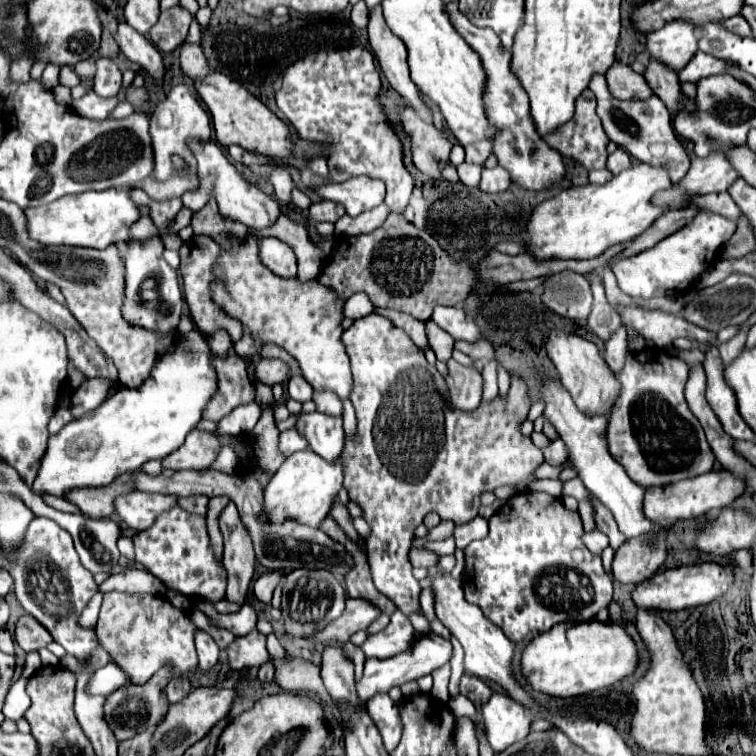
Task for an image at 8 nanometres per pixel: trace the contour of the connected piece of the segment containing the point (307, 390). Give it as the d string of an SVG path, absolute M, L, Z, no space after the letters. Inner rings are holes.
M299 375L291 377L289 383L287 383L287 393L291 399L299 401L299 403L305 403L305 401L311 401L311 395L313 395L313 387Z

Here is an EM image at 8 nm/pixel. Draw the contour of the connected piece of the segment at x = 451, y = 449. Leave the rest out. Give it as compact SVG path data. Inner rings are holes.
M375 313L357 319L347 331L343 331L343 345L351 357L351 403L355 407L359 427L359 441L347 441L341 455L345 463L343 485L349 493L349 499L363 509L363 519L371 529L365 543L375 587L393 599L405 615L409 615L419 609L421 587L411 575L411 563L407 555L411 549L413 529L423 521L423 517L433 511L442 520L465 523L477 515L481 505L479 495L483 491L495 491L501 485L529 481L531 473L543 463L539 447L519 433L519 425L525 421L531 401L527 397L525 381L513 377L507 399L497 397L491 403L481 403L471 413L445 407L447 387L443 377L427 363L425 355L415 347L405 331Z

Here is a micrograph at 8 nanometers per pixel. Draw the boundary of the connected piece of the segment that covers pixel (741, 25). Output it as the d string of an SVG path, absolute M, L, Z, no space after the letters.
M743 15L729 17L729 19L725 19L725 21L723 21L723 25L725 25L729 31L737 33L737 35L743 35L743 37L749 37L749 35L751 35L751 27L749 27L749 23L745 21L745 17L743 17Z

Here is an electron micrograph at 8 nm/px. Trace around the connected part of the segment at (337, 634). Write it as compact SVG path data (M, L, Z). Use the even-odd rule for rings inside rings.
M347 599L345 603L345 611L339 619L335 619L333 623L329 623L321 633L309 637L313 641L319 641L323 645L331 641L341 641L347 643L349 637L361 629L367 629L377 617L381 615L381 611L367 599Z

